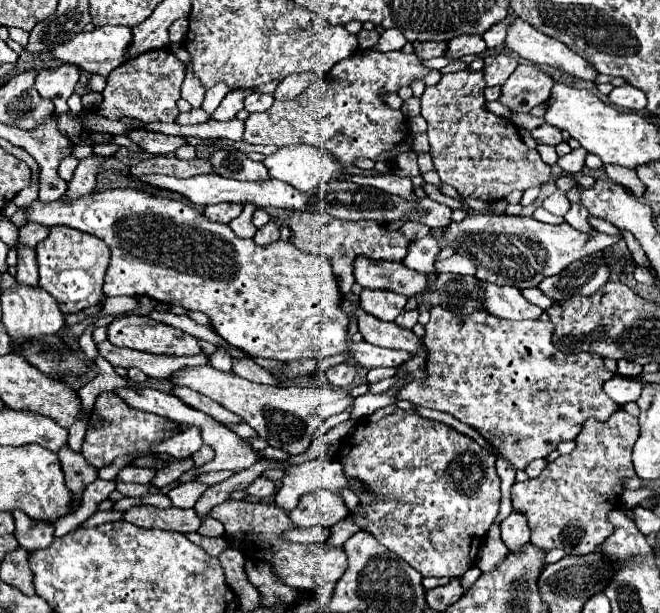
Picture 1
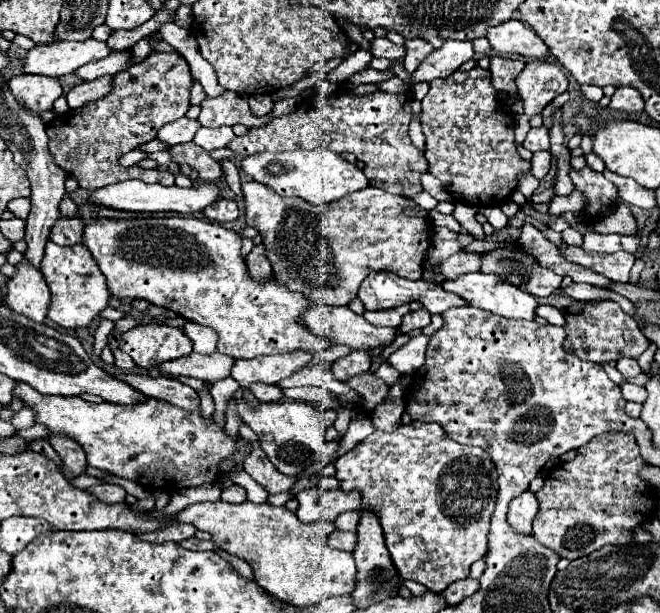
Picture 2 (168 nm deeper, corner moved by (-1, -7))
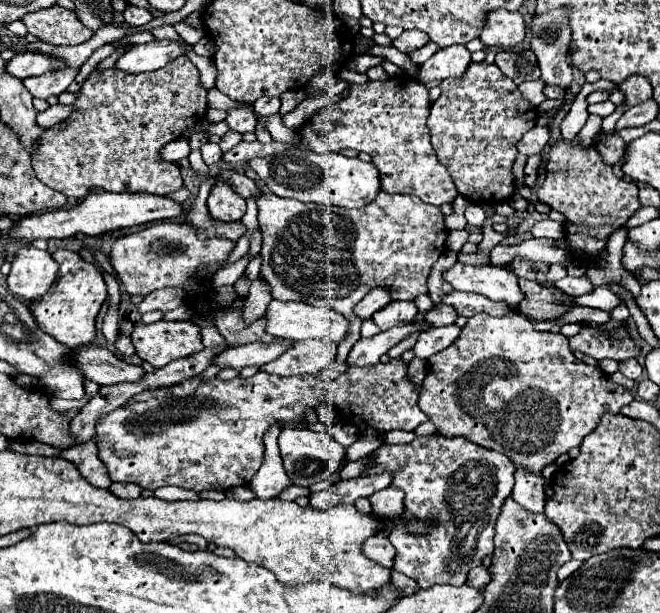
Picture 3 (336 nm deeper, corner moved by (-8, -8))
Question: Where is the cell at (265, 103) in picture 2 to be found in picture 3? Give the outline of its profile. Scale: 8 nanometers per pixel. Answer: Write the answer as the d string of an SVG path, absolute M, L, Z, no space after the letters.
M260 97L254 101L254 111L260 115L260 117L270 117L270 115L276 115L278 109L280 109L280 99L278 97Z

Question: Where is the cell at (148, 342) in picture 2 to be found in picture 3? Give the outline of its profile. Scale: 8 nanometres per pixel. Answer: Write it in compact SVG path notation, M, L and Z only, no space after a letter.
M190 321L136 325L130 337L136 347L136 355L154 367L164 367L170 361L190 357L192 353L200 353L200 349L204 349L200 327Z

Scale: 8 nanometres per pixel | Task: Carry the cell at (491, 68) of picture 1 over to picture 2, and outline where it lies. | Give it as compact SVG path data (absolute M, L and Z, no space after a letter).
M491 56L489 60L491 60L489 70L491 70L493 86L501 92L513 92L515 78L523 70L525 62L523 60L509 60L509 58L501 58L501 56Z

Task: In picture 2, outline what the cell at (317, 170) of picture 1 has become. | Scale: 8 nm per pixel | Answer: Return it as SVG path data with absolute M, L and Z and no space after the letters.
M329 148L317 150L295 150L295 152L261 152L241 160L241 170L259 184L265 184L279 196L299 196L315 206L331 204L343 198L349 192L369 186L365 174L355 166L343 160L339 154L329 152Z

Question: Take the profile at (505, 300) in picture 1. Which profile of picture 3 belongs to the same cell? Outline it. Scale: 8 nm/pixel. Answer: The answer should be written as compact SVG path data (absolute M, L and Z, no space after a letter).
M456 263L452 269L444 273L444 279L456 291L480 293L492 301L504 301L512 307L520 305L526 299L526 295L518 285L518 277L496 265L468 267Z

